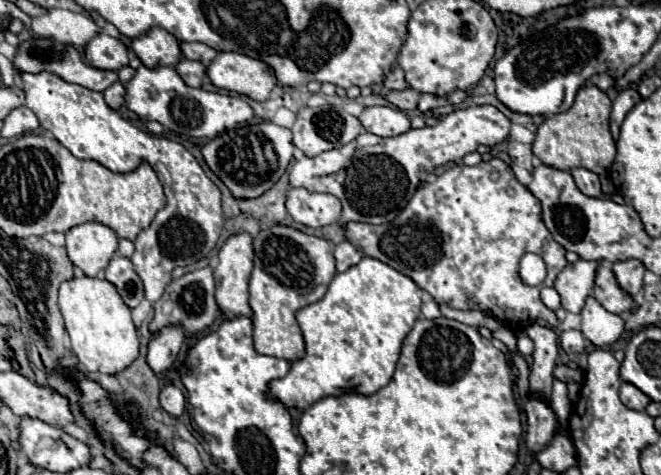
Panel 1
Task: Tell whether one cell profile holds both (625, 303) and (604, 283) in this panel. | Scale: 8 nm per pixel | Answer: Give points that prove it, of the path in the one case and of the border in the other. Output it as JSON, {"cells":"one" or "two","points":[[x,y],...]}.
{"cells":"one","points":[[617,295]]}

